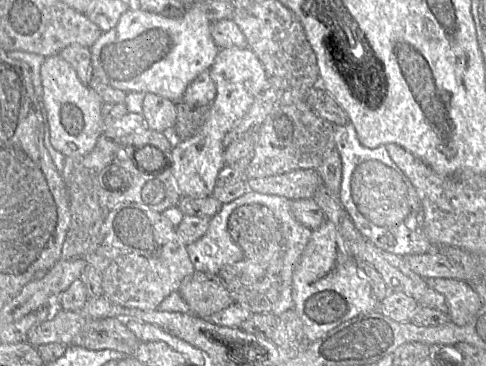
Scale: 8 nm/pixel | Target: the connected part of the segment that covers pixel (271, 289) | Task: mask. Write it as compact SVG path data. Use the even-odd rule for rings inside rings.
M260 204L236 208L228 219L228 230L242 251L243 258L225 265L218 273L234 303L251 313L270 313L277 302L281 285L284 238L281 225L272 211Z

